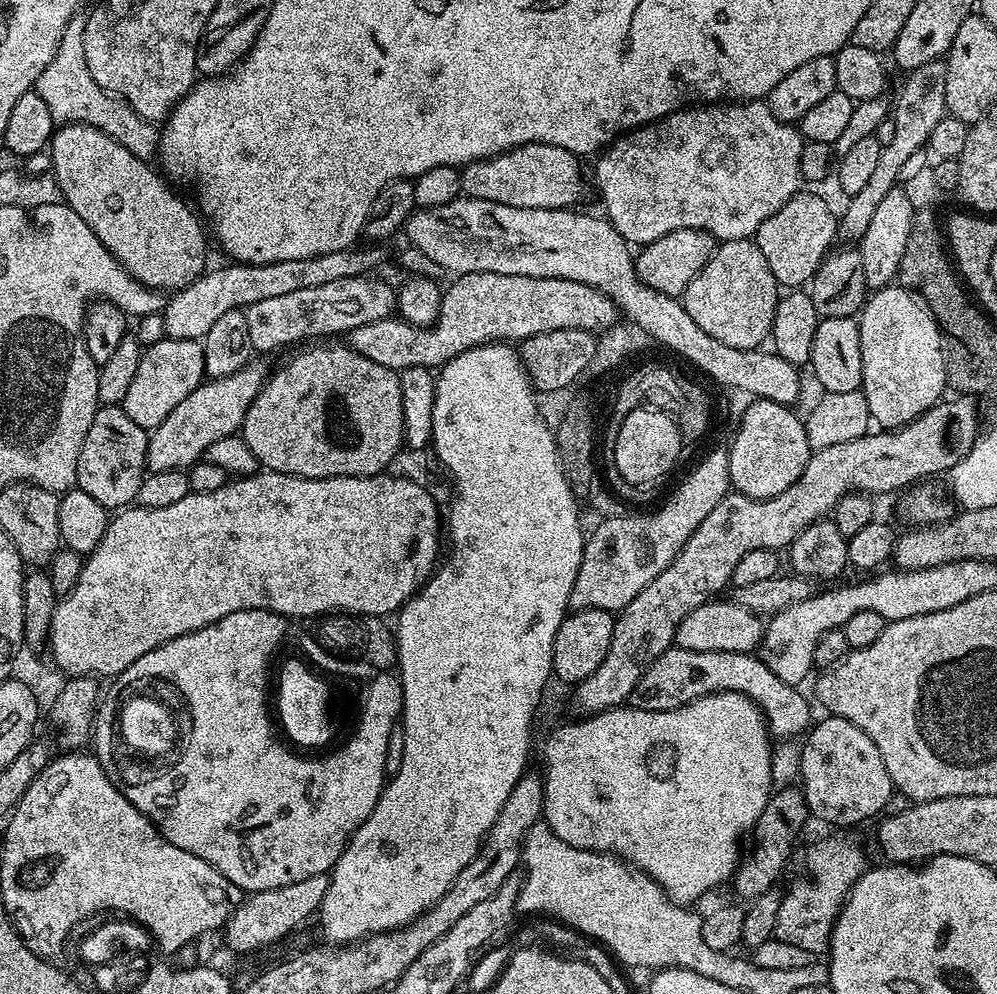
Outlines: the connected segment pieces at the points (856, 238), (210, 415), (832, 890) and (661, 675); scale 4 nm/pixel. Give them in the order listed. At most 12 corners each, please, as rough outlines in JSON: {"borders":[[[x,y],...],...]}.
{"borders":[[[944,60],[907,73],[890,108],[894,138],[838,216],[859,242],[902,166],[948,111]],[[270,375],[205,379],[151,429],[147,467],[187,470],[237,435]],[[844,836],[808,848],[775,939],[827,953],[865,871]],[[670,647],[630,700],[669,712],[721,690],[749,696],[775,735],[808,700],[752,652]]]}

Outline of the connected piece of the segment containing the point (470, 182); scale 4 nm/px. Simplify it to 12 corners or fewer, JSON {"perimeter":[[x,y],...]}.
{"perimeter":[[519,144],[463,165],[460,191],[515,208],[576,206],[577,153]]}

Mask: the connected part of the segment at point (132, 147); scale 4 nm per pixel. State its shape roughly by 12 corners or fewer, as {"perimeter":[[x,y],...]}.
{"perimeter":[[87,15],[70,18],[34,91],[53,125],[89,124],[139,160],[161,129],[98,86]]}

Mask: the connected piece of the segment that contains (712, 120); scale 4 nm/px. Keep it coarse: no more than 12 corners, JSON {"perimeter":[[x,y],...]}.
{"perimeter":[[709,102],[599,153],[632,246],[747,240],[801,191],[806,141]]}

